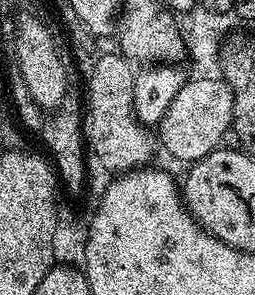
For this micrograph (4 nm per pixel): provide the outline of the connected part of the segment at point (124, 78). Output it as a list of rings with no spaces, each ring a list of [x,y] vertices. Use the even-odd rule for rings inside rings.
[[[117,51],[106,52],[90,68],[84,91],[82,135],[84,143],[110,174],[121,174],[145,168],[154,156],[156,140],[151,129],[139,124],[137,110],[133,106],[135,69],[127,57]],[[151,136],[151,137],[150,137]]]

